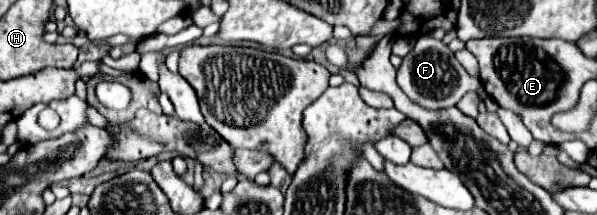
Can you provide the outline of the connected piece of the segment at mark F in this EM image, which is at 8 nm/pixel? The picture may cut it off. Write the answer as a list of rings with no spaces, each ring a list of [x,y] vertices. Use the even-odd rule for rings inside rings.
[[[423,36],[417,40],[415,48],[403,58],[403,64],[397,70],[397,84],[401,86],[401,90],[405,90],[409,98],[413,98],[413,102],[437,110],[455,106],[463,94],[467,94],[469,90],[477,90],[481,86],[481,80],[471,78],[441,40]]]

